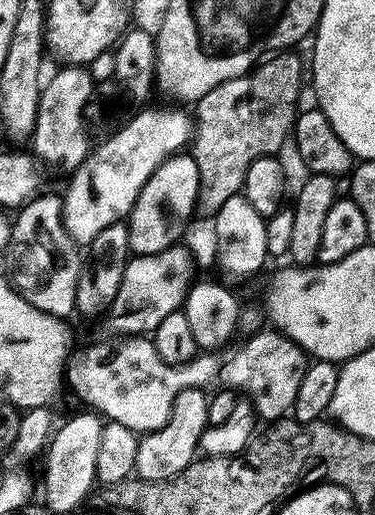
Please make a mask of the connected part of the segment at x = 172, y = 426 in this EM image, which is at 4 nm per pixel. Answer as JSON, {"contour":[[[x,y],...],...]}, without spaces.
{"contour":[[[185,389],[176,395],[172,415],[164,427],[145,434],[139,440],[134,473],[142,476],[143,482],[166,481],[181,475],[195,460],[200,435],[207,429],[206,411],[209,405],[207,394],[202,389]]]}

